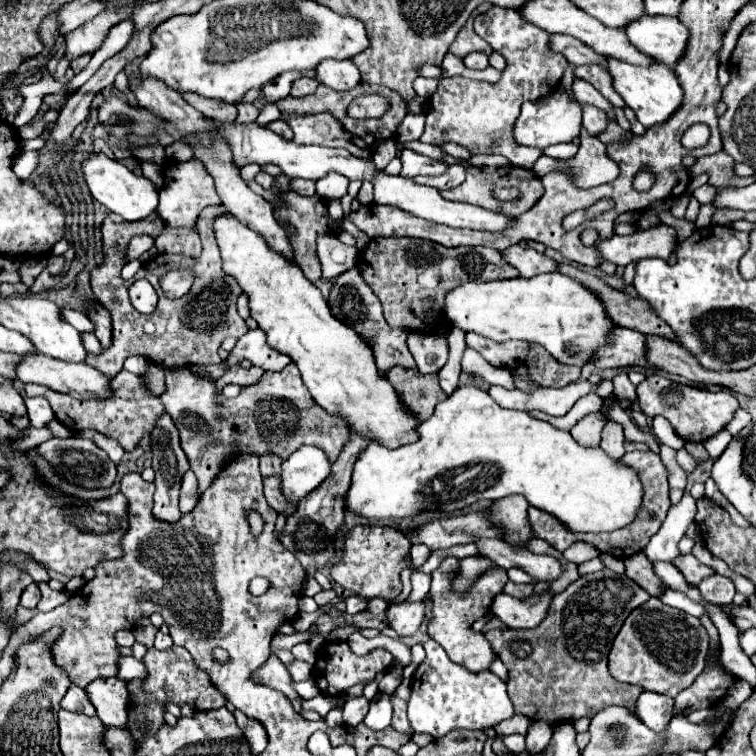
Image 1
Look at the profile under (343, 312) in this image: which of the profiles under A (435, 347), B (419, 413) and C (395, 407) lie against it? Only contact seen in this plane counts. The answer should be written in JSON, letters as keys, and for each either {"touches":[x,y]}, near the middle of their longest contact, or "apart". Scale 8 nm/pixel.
{"A":{"touches":[409,350]},"B":{"touches":[398,366]},"C":{"touches":[341,320]}}

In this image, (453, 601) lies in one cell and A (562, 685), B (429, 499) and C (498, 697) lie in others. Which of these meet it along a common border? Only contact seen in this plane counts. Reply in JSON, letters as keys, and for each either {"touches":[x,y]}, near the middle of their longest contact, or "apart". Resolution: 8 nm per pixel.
{"A":{"touches":[490,645]},"B":"apart","C":{"touches":[454,661]}}

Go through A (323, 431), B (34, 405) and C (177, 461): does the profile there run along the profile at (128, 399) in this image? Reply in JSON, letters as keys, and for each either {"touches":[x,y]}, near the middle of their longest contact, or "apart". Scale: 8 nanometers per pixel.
{"A":{"touches":[161,402]},"B":{"touches":[47,401]},"C":{"touches":[155,423]}}

